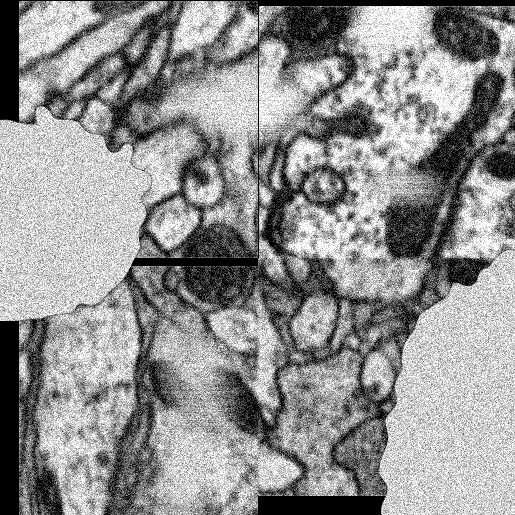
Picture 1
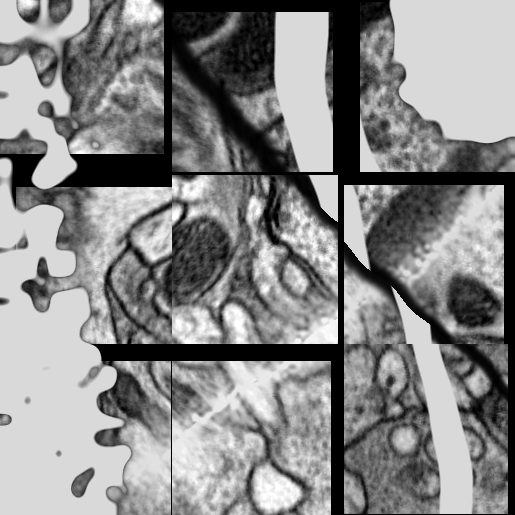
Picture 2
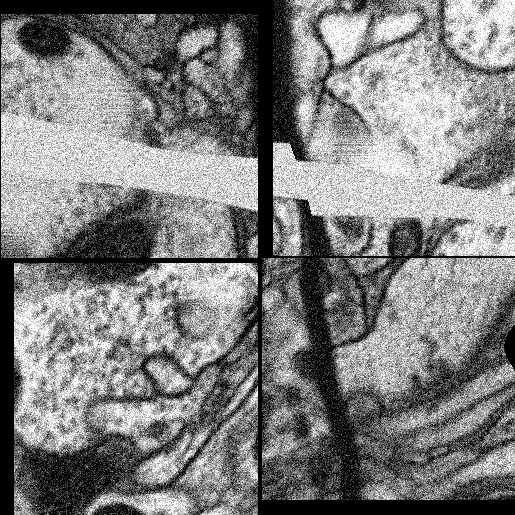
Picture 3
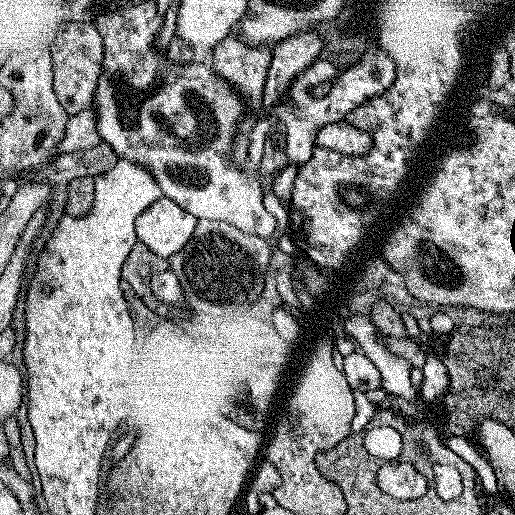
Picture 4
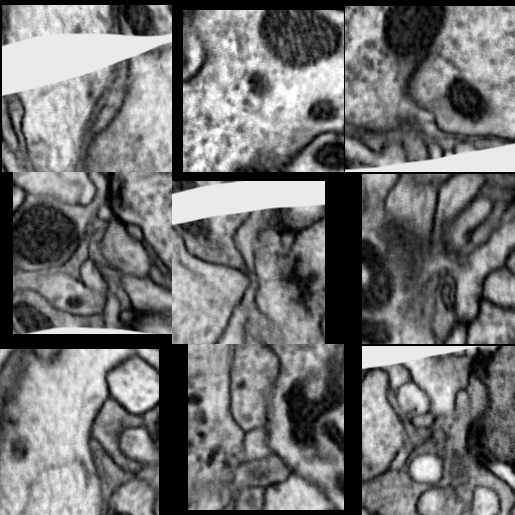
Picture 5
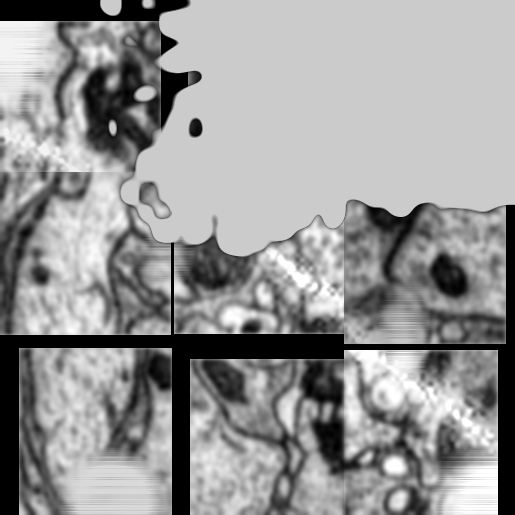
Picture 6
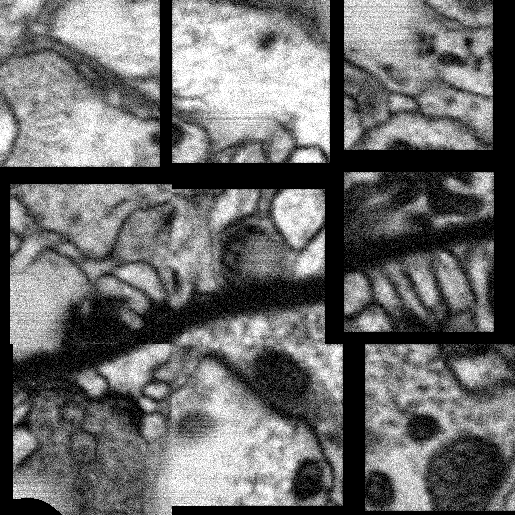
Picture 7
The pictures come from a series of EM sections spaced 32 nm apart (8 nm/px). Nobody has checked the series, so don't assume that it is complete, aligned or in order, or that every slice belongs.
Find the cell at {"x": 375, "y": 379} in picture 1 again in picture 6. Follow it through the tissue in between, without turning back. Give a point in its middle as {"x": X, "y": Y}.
{"x": 388, "y": 398}

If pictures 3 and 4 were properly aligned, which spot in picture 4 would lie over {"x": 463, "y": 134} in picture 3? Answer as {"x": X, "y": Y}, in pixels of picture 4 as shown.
{"x": 152, "y": 464}

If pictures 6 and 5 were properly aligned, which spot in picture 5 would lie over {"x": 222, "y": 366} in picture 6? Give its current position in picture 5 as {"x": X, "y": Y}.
{"x": 31, "y": 309}

